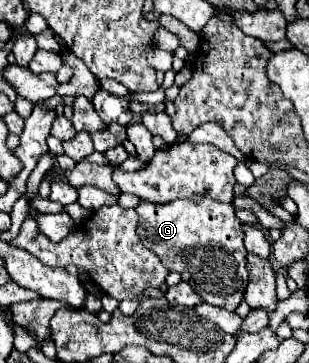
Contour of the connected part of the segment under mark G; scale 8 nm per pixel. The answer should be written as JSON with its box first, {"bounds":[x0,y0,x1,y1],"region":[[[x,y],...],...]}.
{"bounds":[136,198,248,310],"region":[[[210,198],[174,200],[170,204],[152,204],[142,200],[136,206],[136,212],[136,234],[142,244],[160,256],[160,262],[168,270],[178,272],[184,282],[192,284],[204,302],[224,310],[234,310],[242,302],[248,282],[248,250],[244,248],[244,230],[232,204]]]}

